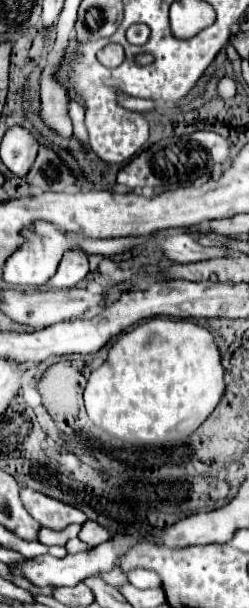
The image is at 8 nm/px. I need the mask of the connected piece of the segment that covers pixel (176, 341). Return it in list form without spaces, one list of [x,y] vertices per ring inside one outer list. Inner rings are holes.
[[[155,317],[123,335],[109,349],[107,361],[95,369],[85,387],[85,409],[89,419],[111,437],[129,443],[167,443],[191,435],[217,407],[225,391],[225,371],[213,335],[189,321]]]

